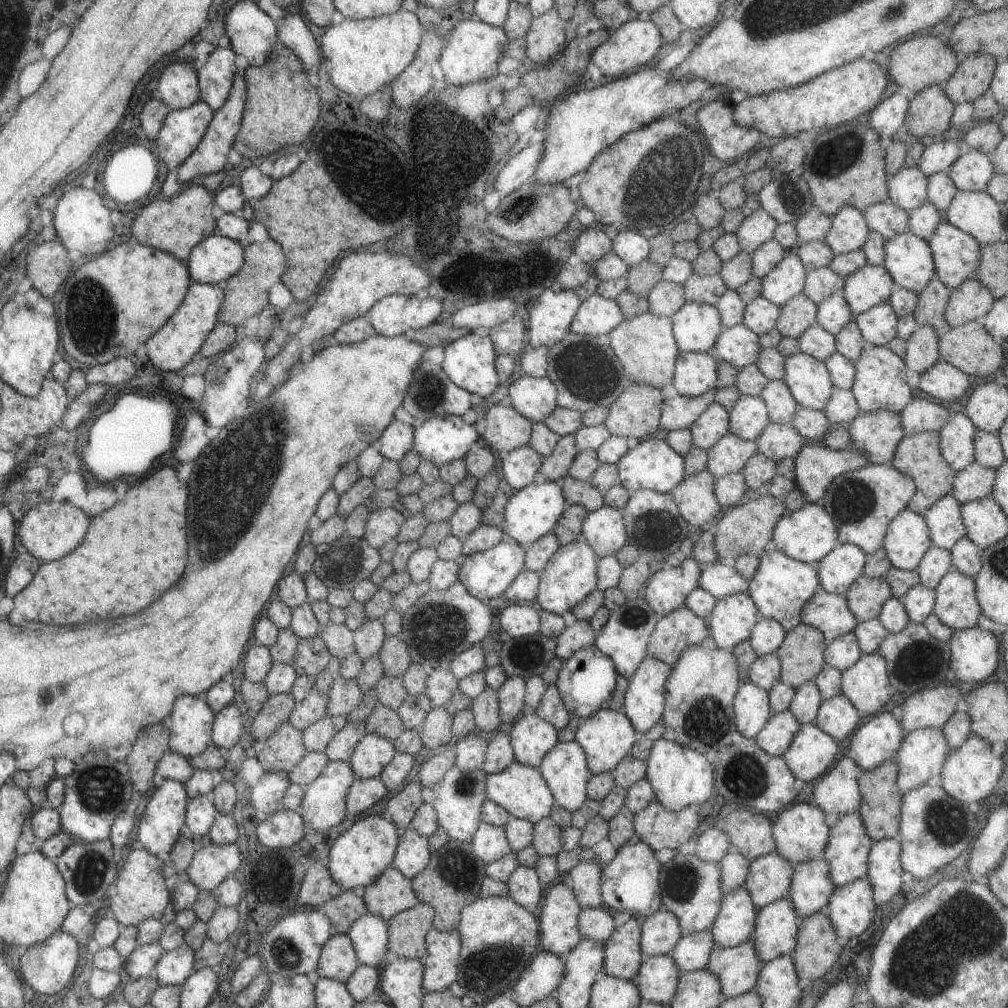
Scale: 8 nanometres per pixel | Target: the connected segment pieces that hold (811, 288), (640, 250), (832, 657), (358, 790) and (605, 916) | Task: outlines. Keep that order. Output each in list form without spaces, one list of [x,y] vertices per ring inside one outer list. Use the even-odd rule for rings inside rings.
[[[828,267],[815,268],[806,272],[802,294],[814,304],[819,304],[833,292],[842,291],[843,284],[841,276]]]
[[[624,229],[612,239],[611,252],[631,267],[647,259],[651,245],[651,239],[645,239],[631,229]]]
[[[852,632],[826,642],[824,650],[823,657],[826,665],[840,672],[852,666],[862,656]]]
[[[377,777],[356,779],[346,792],[344,812],[347,816],[357,816],[385,796],[389,796],[389,792]]]
[[[605,906],[585,907],[578,914],[577,930],[583,939],[591,939],[602,944],[615,930],[613,913]]]

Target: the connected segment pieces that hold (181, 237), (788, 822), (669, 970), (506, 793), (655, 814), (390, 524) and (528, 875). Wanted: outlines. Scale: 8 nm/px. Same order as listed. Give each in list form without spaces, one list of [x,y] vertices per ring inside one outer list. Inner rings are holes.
[[[189,184],[169,198],[157,196],[157,200],[143,206],[135,220],[131,222],[130,236],[139,244],[151,247],[185,262],[193,246],[209,236],[214,229],[214,218],[211,216],[213,196],[200,184]]]
[[[792,803],[772,817],[775,852],[796,865],[821,856],[829,836],[830,818],[818,807],[808,803]]]
[[[651,955],[643,959],[630,981],[640,992],[640,1000],[667,1005],[677,990],[681,972],[667,955]]]
[[[515,760],[501,772],[485,775],[484,793],[487,800],[504,808],[512,817],[529,820],[532,823],[547,817],[554,805],[551,793],[542,776],[537,772],[537,768],[518,763]]]
[[[655,798],[638,810],[633,817],[634,833],[654,852],[662,848],[681,846],[697,835],[699,814],[697,806],[687,805],[676,811],[663,808]]]
[[[391,507],[373,510],[367,516],[362,538],[378,550],[385,542],[394,539],[403,520],[405,518]]]
[[[517,865],[505,882],[508,891],[506,897],[515,904],[527,908],[535,906],[541,900],[541,886],[533,867]]]

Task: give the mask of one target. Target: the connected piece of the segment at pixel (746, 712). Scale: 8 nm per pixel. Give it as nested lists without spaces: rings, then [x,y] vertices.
[[[740,683],[731,702],[736,731],[752,739],[772,715],[768,708],[767,691],[750,683]]]

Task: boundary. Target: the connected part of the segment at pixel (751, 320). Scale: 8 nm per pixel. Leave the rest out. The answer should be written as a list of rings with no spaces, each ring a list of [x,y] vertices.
[[[757,296],[745,305],[741,324],[758,336],[765,334],[765,332],[774,329],[779,310],[779,306]]]

